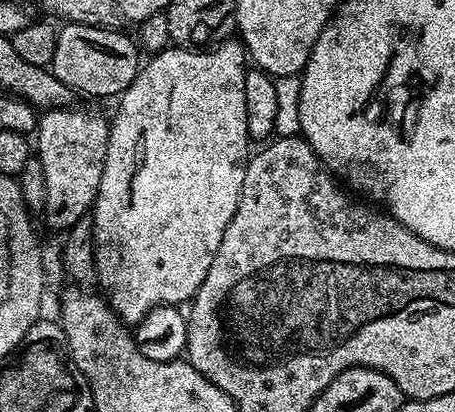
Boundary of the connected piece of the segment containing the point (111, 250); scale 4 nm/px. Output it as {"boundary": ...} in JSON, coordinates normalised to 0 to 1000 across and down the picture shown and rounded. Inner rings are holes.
{"boundary":[[[530,97],[492,100],[486,109],[473,109],[451,124],[376,114],[363,119],[358,129],[336,131],[327,146],[323,158],[319,150],[305,165],[299,192],[290,192],[284,211],[257,238],[259,267],[253,269],[251,284],[246,274],[229,415],[220,425],[220,454],[202,510],[211,682],[224,689],[222,709],[244,755],[286,794],[314,779],[325,755],[334,755],[345,740],[398,743],[400,731],[415,733],[433,716],[435,699],[457,667],[457,648],[466,648],[466,629],[475,629],[475,609],[484,609],[484,580],[492,580],[492,561],[501,561],[501,541],[510,541],[510,522],[519,522],[519,502],[527,493],[527,464],[536,454],[541,396],[554,379],[545,269],[536,260],[536,192],[545,165],[545,131]]]}

